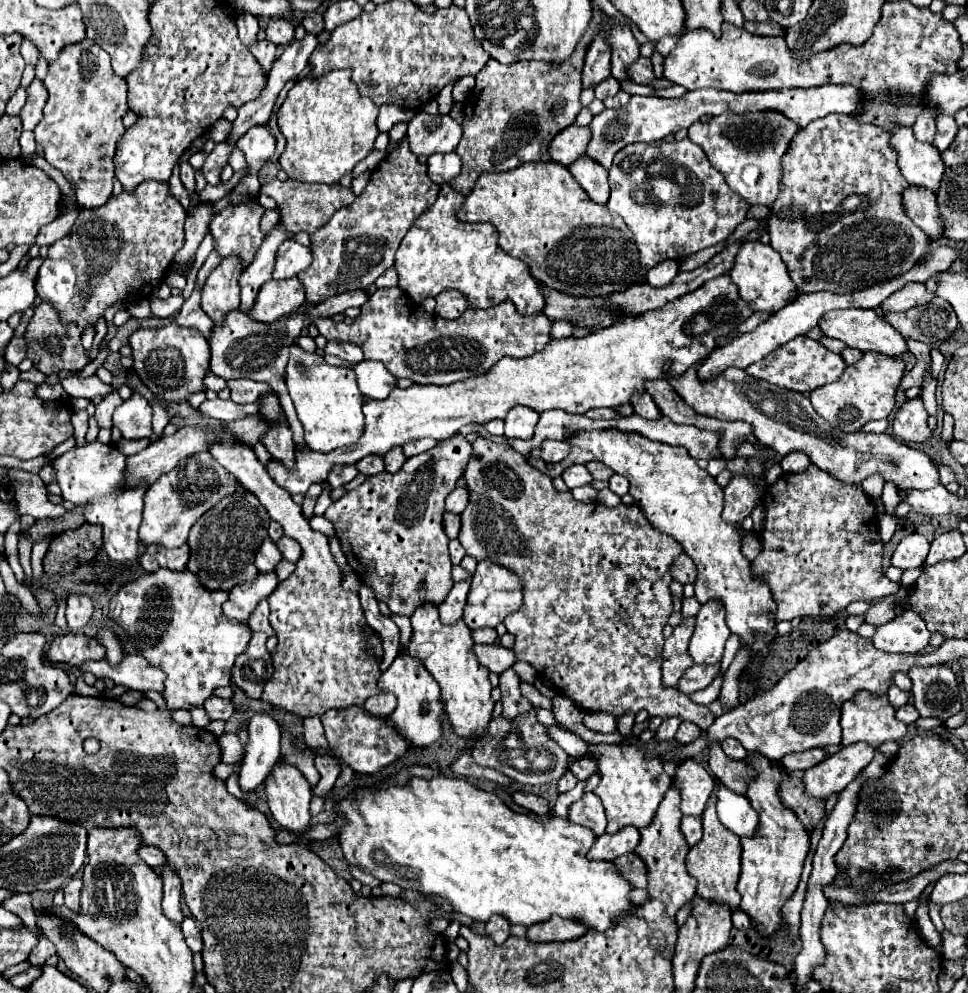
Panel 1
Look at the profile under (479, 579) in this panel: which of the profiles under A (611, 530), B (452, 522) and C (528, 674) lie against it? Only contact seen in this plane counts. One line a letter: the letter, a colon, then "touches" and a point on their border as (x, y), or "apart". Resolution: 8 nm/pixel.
A: touches (511, 572)
B: apart
C: apart

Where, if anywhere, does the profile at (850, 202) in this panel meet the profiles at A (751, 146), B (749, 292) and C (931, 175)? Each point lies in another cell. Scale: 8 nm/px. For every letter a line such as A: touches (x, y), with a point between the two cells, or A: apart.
A: touches (782, 168)
B: touches (785, 266)
C: touches (897, 161)

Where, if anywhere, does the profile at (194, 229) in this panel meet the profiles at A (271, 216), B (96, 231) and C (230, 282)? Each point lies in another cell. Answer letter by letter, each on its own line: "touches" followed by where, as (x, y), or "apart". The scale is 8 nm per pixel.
A: apart
B: touches (184, 239)
C: apart

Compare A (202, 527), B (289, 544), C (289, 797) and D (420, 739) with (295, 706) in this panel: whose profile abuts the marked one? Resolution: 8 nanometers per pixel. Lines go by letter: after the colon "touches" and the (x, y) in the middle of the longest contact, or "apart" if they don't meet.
A: touches (260, 503)
B: touches (298, 543)
C: apart
D: touches (377, 683)

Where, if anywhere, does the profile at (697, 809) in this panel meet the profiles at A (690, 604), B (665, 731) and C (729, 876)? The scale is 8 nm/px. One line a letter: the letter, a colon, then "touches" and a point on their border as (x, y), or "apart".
A: apart
B: apart
C: touches (706, 804)

